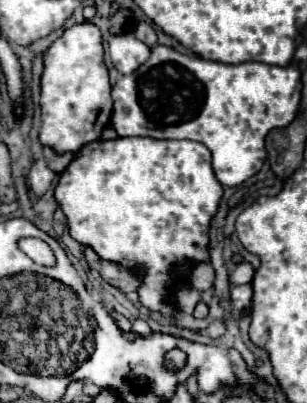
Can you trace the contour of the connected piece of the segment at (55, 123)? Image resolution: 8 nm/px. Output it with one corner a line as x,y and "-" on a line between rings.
80,23
64,31
44,53
42,75
42,129
40,143
50,145
58,153
80,151
86,143
100,139
102,129
112,117
112,97
108,71
102,59
102,35
92,23

